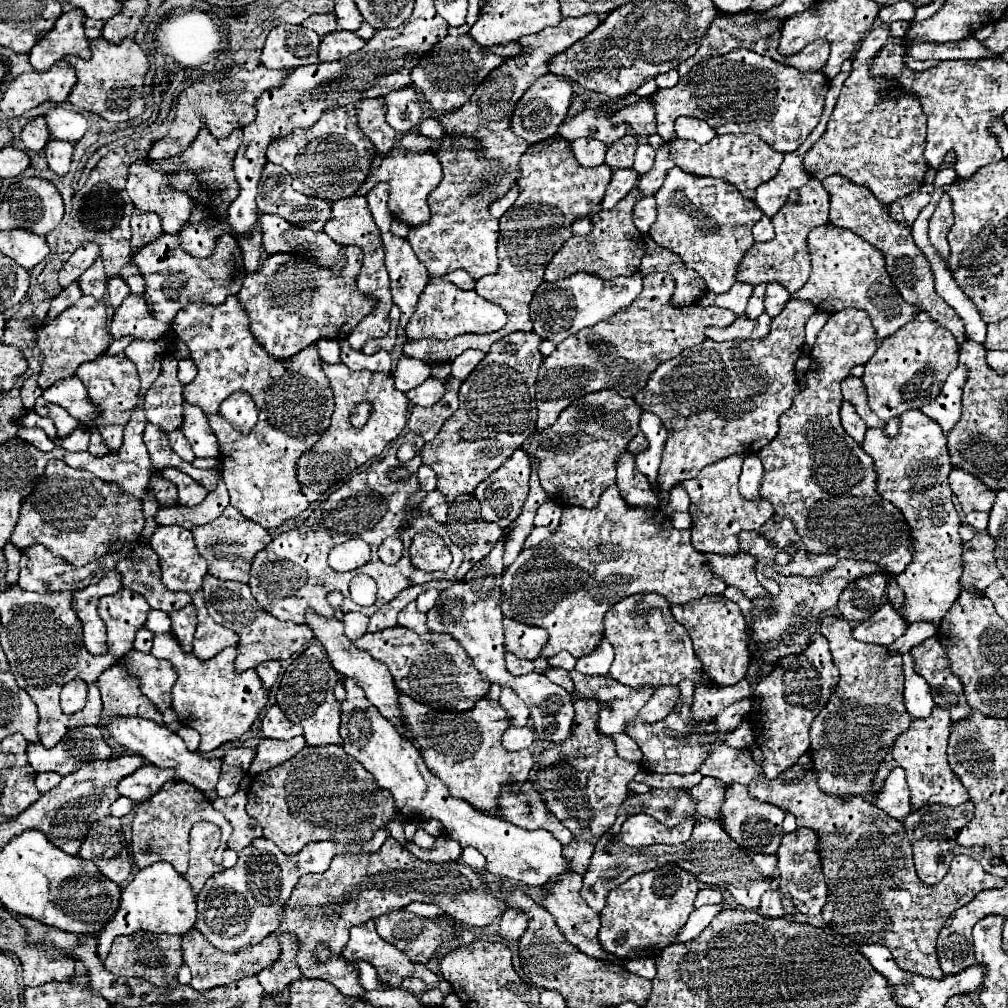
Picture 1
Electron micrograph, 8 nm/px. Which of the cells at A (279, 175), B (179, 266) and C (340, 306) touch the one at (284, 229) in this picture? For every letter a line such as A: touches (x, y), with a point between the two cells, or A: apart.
A: touches (290, 222)
B: apart
C: touches (314, 258)

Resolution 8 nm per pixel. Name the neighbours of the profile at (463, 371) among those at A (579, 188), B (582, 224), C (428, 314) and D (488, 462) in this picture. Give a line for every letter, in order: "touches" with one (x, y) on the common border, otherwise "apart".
A: touches (467, 349)
B: apart
C: apart
D: touches (474, 368)

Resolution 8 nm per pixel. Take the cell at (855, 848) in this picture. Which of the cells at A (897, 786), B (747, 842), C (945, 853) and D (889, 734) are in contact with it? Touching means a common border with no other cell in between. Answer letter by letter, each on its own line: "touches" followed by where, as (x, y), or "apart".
A: touches (885, 812)
B: touches (764, 800)
C: touches (914, 862)
D: touches (835, 795)

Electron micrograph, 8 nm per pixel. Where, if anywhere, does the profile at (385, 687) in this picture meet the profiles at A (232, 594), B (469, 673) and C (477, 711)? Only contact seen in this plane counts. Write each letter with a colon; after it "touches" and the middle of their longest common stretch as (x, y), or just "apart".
A: touches (310, 628)
B: touches (378, 661)
C: touches (399, 712)

